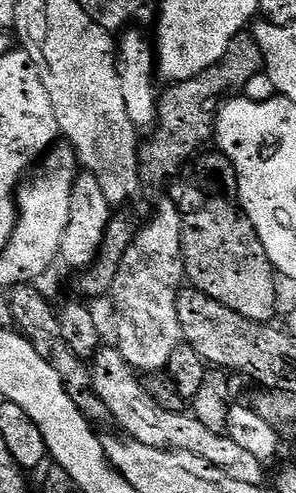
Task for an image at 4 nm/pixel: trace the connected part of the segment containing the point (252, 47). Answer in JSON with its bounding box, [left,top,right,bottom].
[139,31,265,180]

